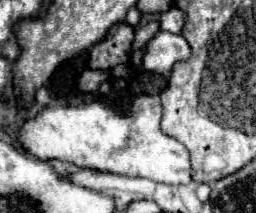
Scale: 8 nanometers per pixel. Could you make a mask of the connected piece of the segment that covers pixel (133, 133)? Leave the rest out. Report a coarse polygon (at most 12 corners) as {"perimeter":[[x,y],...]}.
{"perimeter":[[159,96],[53,104],[17,140],[39,160],[193,180]]}

